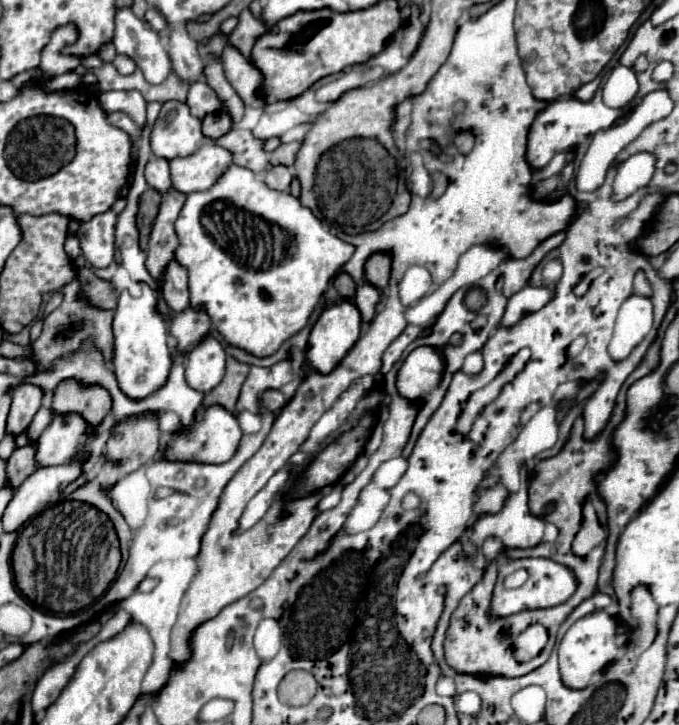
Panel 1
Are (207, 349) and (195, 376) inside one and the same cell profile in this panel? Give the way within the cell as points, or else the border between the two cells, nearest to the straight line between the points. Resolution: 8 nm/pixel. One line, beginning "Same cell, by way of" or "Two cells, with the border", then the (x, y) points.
Same cell, by way of (195, 362)

